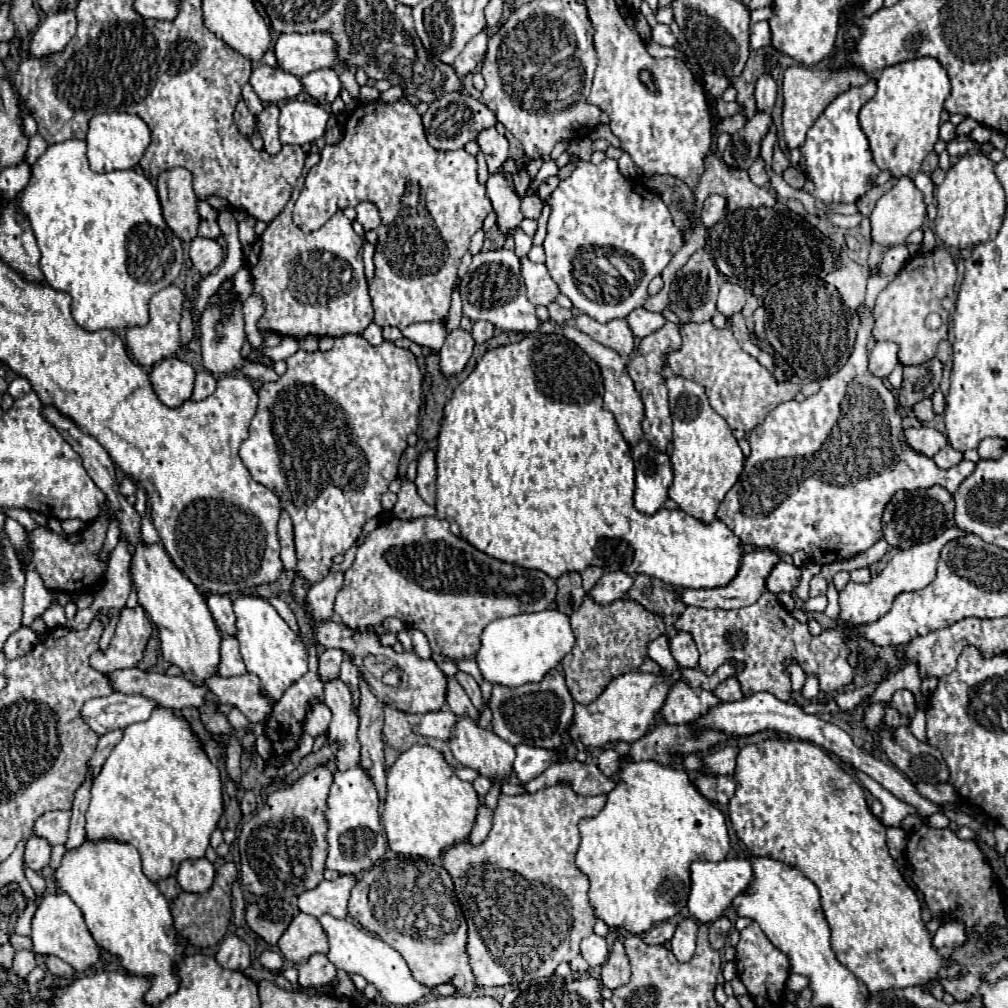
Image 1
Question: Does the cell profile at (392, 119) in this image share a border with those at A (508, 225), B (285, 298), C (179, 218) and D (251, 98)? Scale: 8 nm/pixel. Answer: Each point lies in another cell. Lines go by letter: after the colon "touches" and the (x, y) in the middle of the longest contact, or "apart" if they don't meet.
A: touches (488, 197)
B: touches (298, 197)
C: apart
D: apart

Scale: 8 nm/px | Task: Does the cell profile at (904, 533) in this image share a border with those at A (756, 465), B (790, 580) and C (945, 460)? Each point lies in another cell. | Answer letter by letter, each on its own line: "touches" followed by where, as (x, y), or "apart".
A: touches (908, 490)
B: apart
C: apart

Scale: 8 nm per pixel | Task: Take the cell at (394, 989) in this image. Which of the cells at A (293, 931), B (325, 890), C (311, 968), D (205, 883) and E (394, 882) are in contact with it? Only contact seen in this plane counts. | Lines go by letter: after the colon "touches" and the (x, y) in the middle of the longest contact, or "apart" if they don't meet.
A: touches (324, 934)
B: touches (332, 915)
C: touches (330, 961)
D: apart
E: touches (406, 963)

